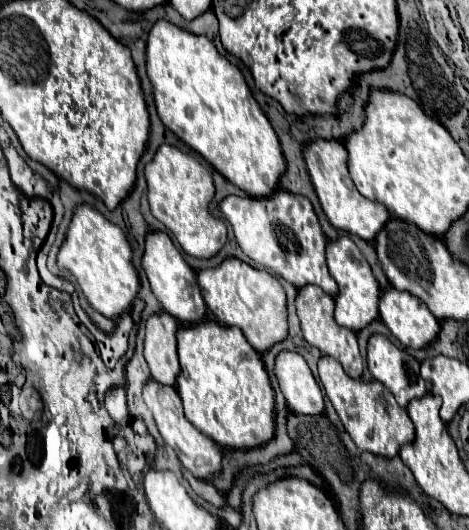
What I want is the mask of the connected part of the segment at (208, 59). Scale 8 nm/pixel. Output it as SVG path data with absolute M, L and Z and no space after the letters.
M158 20L148 34L148 78L154 86L154 100L158 116L166 128L170 128L192 150L204 156L224 178L236 184L240 190L254 198L274 194L280 176L286 172L286 160L278 142L278 136L264 116L262 108L254 100L238 66L230 64L206 36L194 36L166 20Z

